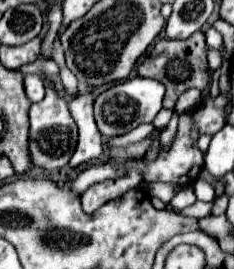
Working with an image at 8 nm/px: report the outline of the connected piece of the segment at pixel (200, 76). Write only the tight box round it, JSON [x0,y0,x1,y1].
[138,32,210,106]

